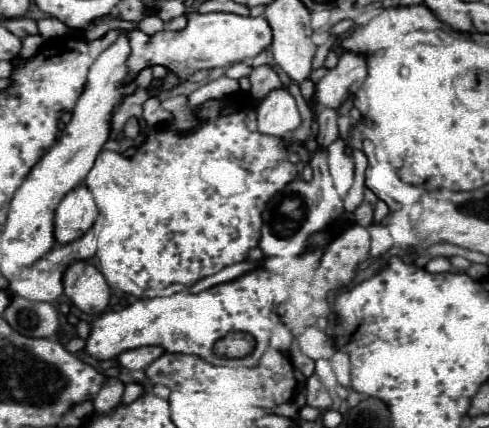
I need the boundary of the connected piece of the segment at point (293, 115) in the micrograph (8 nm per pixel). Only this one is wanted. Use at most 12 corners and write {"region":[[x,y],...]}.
{"region":[[287,89],[257,109],[259,133],[285,137],[299,127]]}

